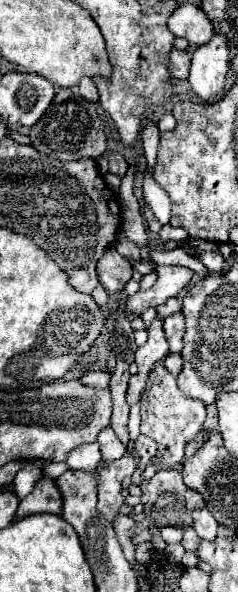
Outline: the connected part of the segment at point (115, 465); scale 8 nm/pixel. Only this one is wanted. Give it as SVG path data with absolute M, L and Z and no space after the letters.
M124 454L120 460L112 462L100 462L96 468L96 482L98 482L98 512L112 520L120 506L124 504L124 498L120 494L122 480L126 476L132 476L138 468L138 462L132 458L132 454Z

